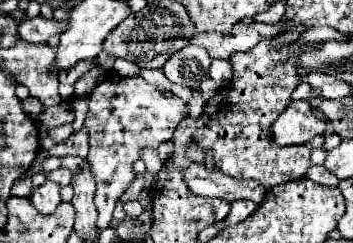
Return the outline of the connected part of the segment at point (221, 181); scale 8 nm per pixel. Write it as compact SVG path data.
M199 163L189 165L183 173L183 179L185 185L201 197L217 197L227 203L233 203L237 199L251 199L257 205L261 203L261 199L265 199L265 189L257 181L233 179L219 169L207 171L205 165Z

